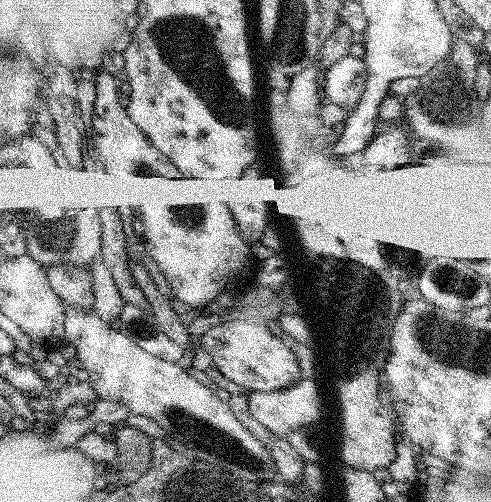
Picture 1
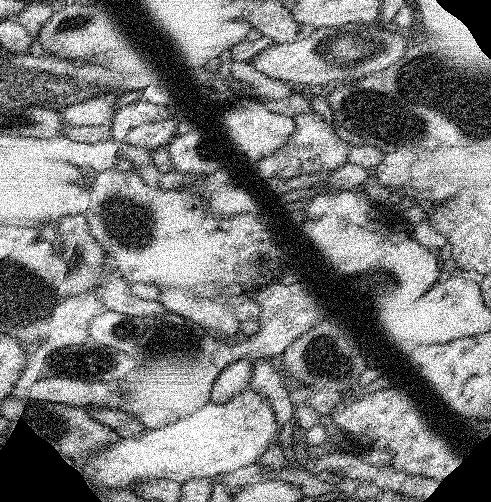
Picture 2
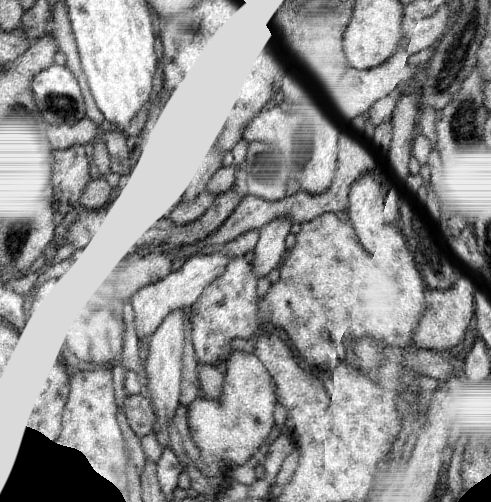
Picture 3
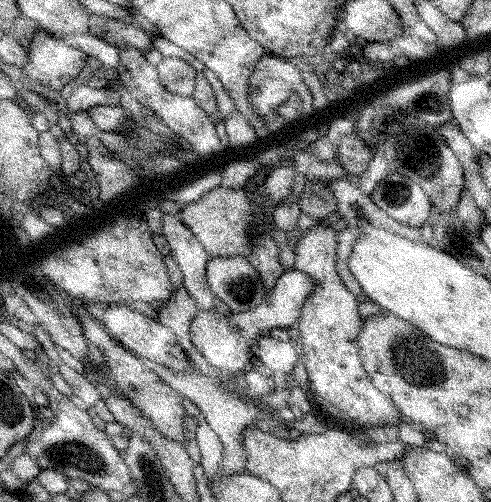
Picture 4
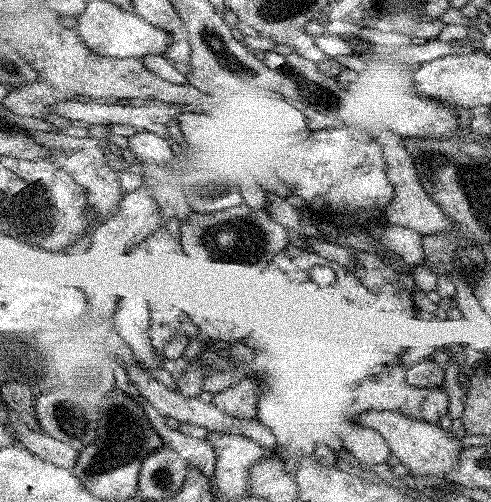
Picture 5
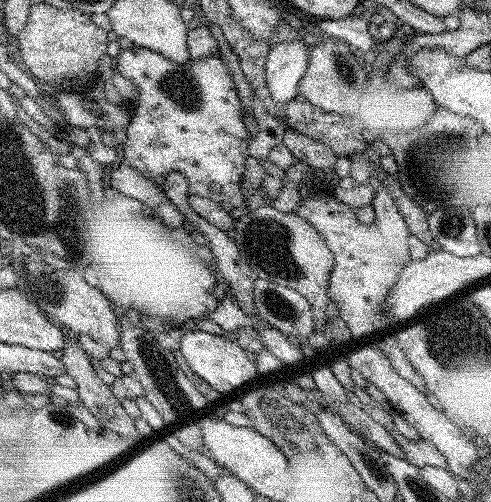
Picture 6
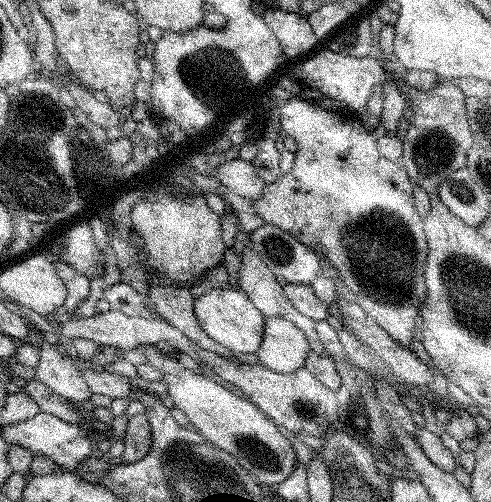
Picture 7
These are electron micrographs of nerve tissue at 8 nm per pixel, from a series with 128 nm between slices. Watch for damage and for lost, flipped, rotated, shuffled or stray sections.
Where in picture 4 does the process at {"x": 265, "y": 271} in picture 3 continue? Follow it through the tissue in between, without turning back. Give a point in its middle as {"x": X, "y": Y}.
{"x": 189, "y": 255}

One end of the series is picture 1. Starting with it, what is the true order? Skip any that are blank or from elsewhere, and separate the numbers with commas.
1, 7, 2, 6, 5, 4, 3

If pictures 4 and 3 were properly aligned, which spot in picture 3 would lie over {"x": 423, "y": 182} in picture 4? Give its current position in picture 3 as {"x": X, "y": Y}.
{"x": 37, "y": 93}

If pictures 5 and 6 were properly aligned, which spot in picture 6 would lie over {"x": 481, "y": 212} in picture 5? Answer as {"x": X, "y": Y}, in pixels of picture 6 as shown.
{"x": 41, "y": 197}

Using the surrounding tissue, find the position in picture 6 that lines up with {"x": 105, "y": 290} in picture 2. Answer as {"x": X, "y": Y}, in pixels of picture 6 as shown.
{"x": 438, "y": 274}

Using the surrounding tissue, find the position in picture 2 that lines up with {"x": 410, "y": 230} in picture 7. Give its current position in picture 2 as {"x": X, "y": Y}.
{"x": 130, "y": 261}

